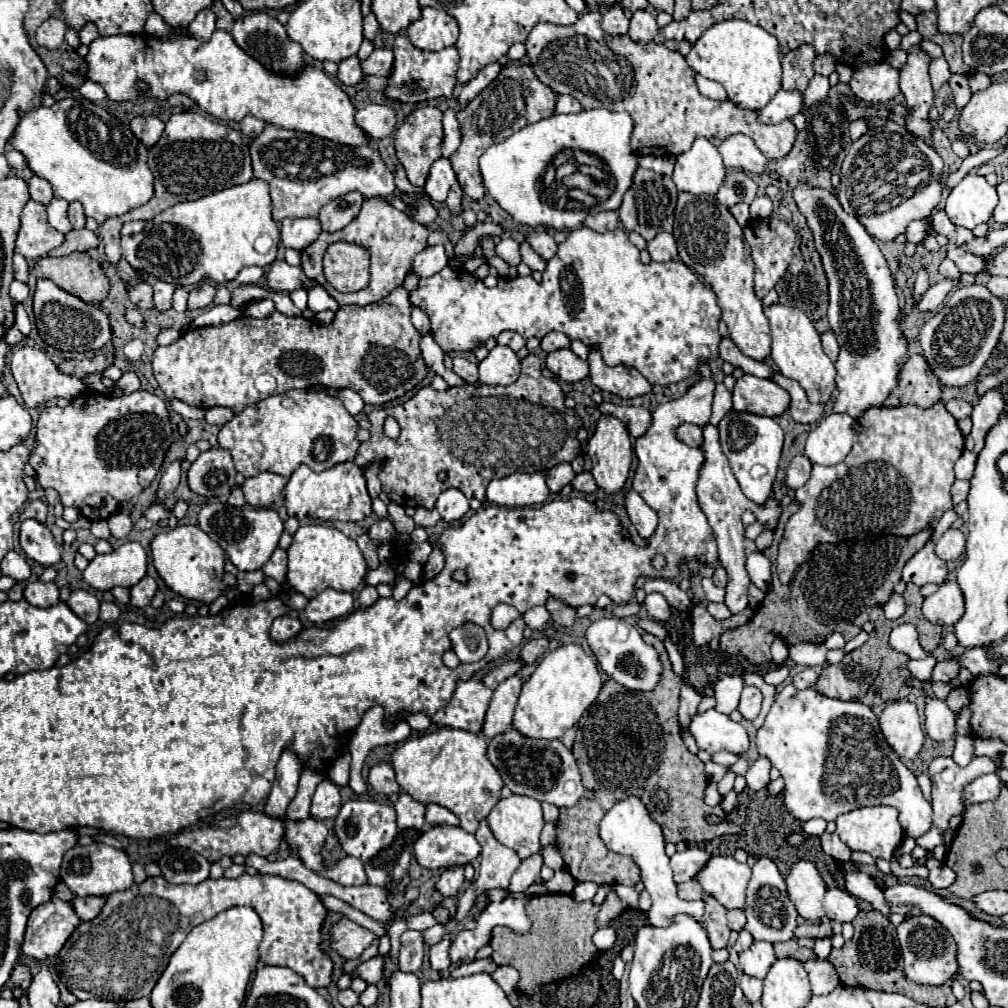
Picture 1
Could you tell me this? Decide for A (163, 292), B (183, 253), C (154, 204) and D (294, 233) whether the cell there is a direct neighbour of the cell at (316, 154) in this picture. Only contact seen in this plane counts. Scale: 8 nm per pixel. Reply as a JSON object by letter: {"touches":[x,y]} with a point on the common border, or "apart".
{"A":"apart","B":{"touches":[270,198]},"C":{"touches":[250,159]},"D":{"touches":[298,217]}}

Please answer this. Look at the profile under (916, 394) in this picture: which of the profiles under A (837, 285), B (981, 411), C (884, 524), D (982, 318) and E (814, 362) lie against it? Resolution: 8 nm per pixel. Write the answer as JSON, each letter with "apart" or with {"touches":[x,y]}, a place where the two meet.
{"A":{"touches":[897,378]},"B":"apart","C":{"touches":[919,405]},"D":{"touches":[932,370]},"E":"apart"}

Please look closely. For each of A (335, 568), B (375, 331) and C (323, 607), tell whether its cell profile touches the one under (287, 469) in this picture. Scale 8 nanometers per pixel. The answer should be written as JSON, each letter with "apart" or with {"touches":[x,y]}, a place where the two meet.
{"A":"apart","B":{"touches":[273,395]},"C":"apart"}

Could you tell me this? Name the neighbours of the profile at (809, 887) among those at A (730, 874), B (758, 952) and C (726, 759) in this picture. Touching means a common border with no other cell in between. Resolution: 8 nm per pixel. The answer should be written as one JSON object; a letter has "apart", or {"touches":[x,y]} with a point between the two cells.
{"A":"apart","B":"apart","C":"apart"}

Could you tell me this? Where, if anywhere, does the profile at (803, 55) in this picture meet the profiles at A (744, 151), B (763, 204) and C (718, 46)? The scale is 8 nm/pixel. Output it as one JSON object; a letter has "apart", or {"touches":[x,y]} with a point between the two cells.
{"A":"apart","B":"apart","C":{"touches":[781,71]}}

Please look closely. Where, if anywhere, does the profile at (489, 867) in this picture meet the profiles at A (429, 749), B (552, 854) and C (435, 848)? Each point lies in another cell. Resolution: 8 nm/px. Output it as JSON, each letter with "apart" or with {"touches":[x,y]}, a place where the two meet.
{"A":{"touches":[478,825]},"B":"apart","C":{"touches":[479,844]}}

